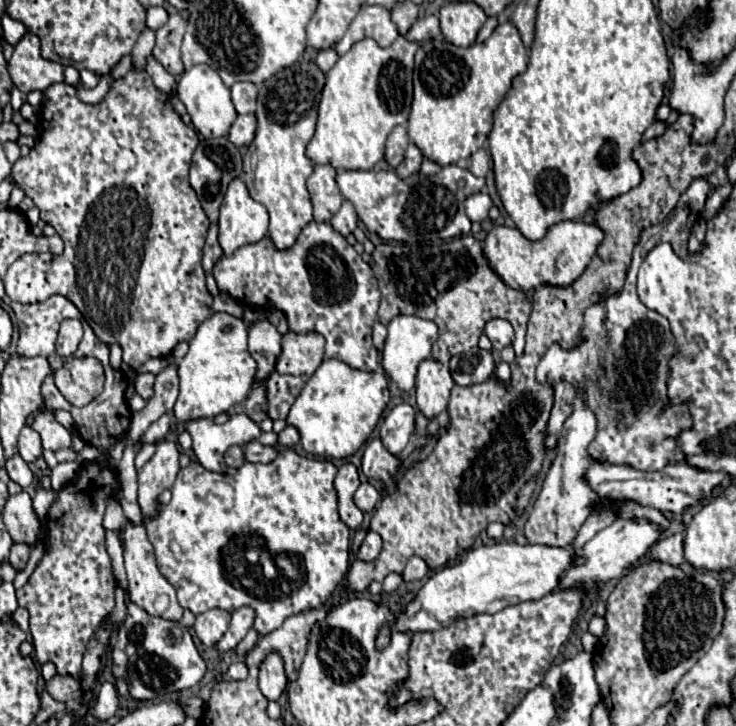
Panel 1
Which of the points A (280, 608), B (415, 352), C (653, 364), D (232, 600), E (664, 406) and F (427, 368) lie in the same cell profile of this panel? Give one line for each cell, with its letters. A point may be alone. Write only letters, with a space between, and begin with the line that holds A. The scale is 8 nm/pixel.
A D
B
C E
F

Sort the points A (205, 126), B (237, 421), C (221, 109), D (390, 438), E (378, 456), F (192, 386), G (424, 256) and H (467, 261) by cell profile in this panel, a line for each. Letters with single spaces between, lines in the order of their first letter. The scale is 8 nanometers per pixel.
A C
B
D
E
F
G H

